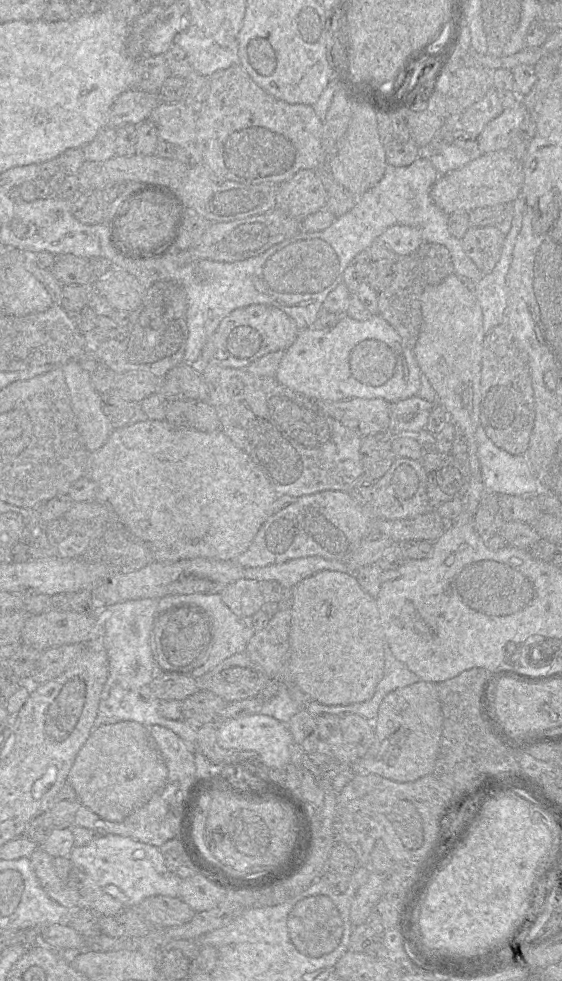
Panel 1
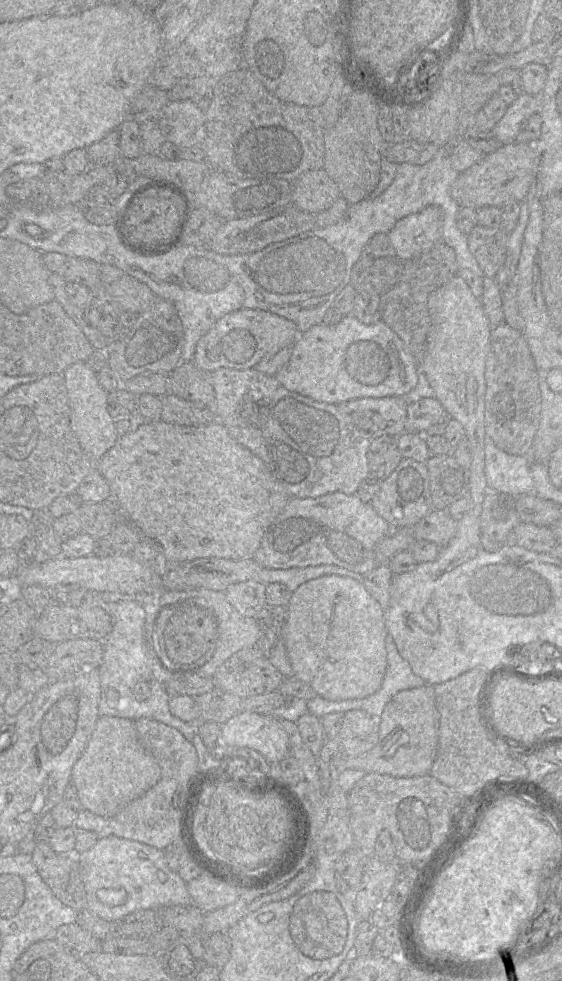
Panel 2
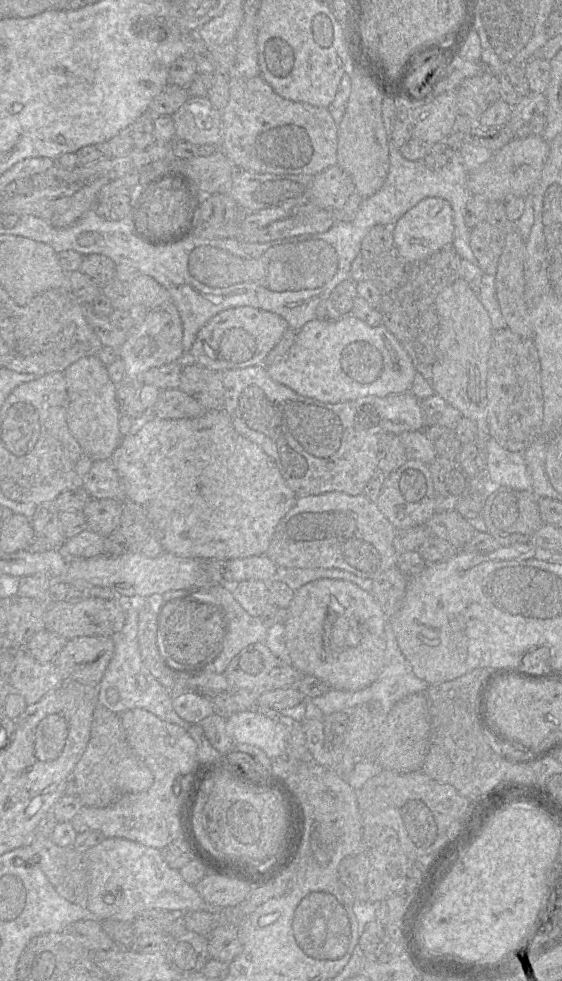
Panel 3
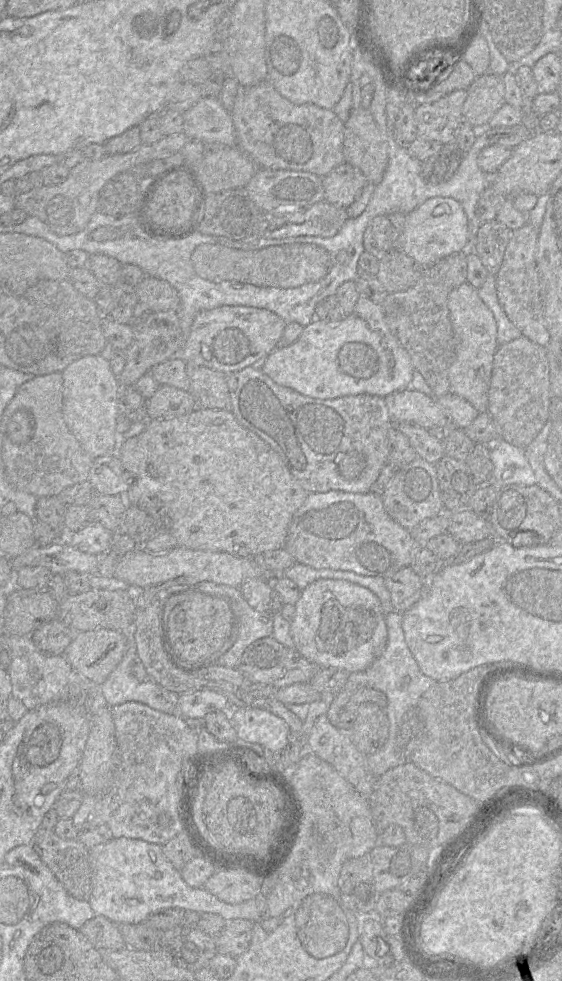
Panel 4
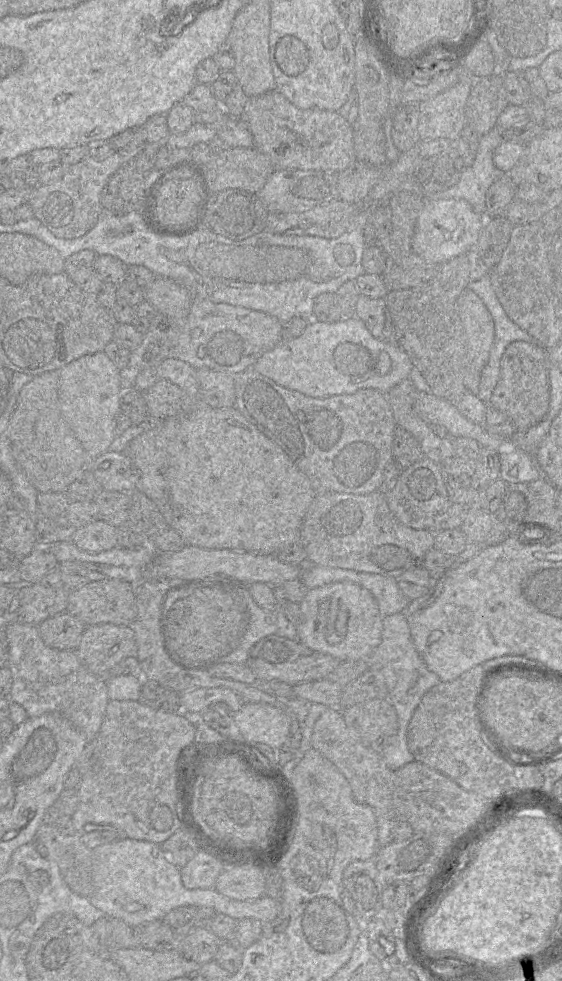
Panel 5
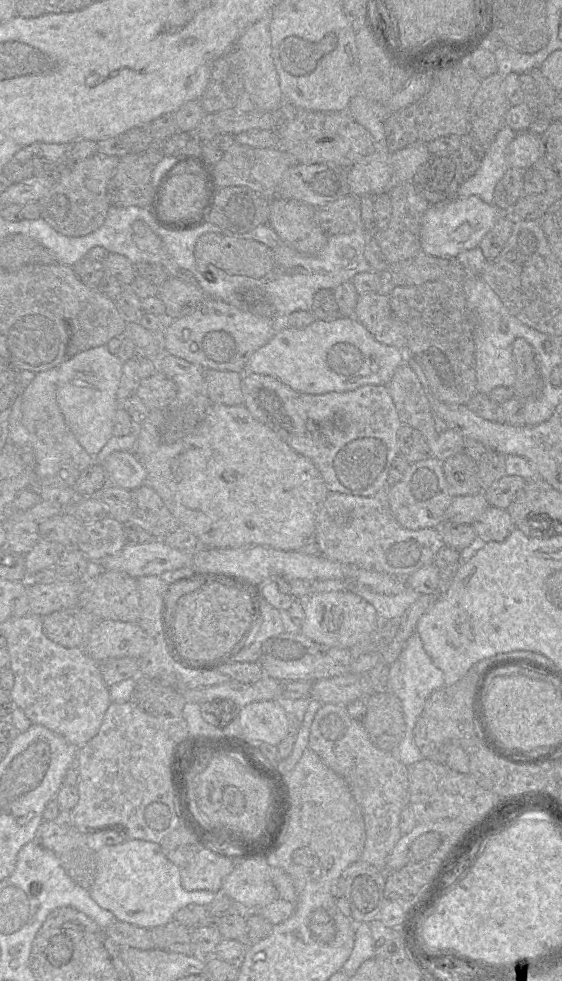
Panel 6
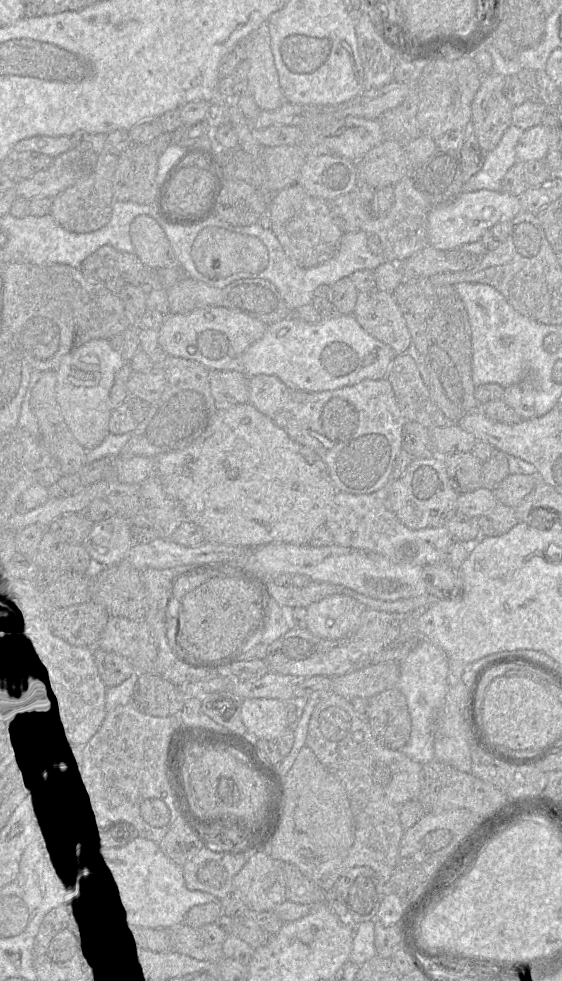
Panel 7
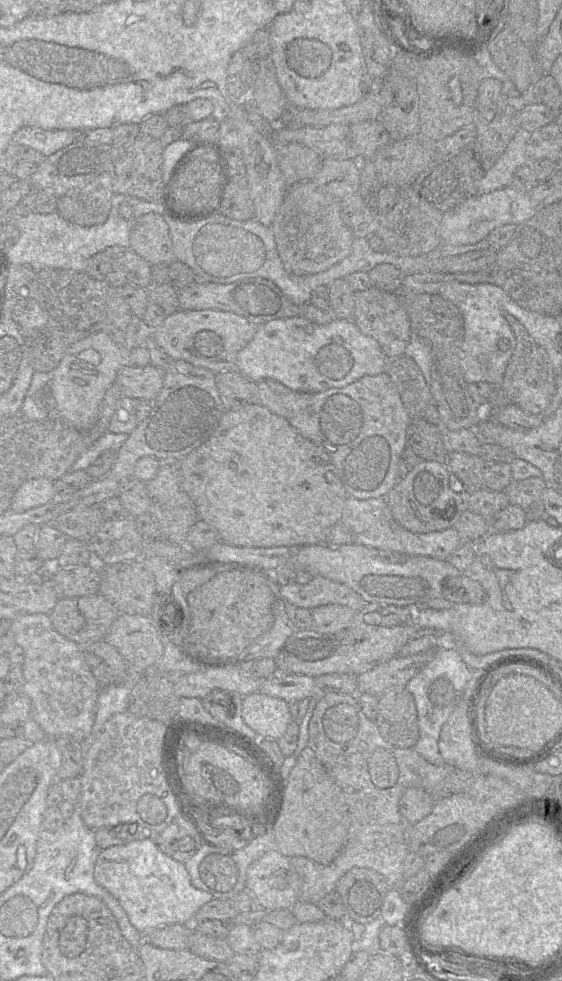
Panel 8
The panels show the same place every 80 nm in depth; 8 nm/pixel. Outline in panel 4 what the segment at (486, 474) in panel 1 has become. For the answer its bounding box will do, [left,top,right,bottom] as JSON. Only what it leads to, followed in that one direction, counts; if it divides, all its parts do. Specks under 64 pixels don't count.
[488,438,536,489]

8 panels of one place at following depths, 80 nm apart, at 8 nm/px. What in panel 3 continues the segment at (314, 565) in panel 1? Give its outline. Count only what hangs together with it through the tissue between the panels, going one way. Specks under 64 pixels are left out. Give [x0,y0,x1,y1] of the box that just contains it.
[272,567,372,593]

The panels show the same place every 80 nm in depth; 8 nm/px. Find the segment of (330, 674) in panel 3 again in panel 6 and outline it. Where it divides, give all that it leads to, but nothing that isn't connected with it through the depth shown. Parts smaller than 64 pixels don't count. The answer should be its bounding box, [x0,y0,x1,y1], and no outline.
[300,591,378,648]

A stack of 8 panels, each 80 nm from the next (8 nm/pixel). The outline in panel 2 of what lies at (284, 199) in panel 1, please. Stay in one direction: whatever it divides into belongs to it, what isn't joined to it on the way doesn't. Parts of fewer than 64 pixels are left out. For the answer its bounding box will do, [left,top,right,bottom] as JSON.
[292,169,341,214]

